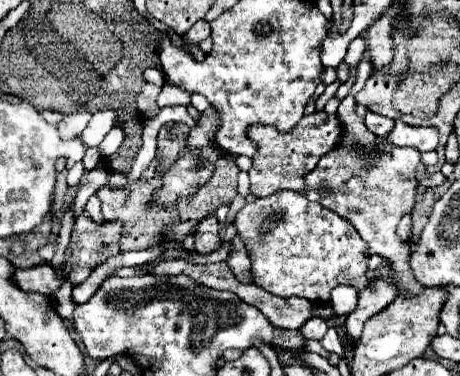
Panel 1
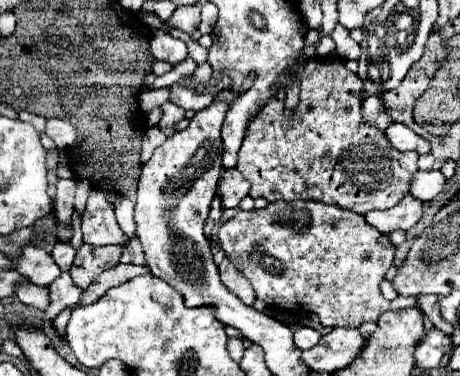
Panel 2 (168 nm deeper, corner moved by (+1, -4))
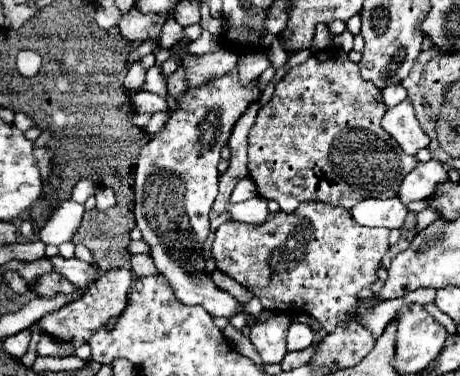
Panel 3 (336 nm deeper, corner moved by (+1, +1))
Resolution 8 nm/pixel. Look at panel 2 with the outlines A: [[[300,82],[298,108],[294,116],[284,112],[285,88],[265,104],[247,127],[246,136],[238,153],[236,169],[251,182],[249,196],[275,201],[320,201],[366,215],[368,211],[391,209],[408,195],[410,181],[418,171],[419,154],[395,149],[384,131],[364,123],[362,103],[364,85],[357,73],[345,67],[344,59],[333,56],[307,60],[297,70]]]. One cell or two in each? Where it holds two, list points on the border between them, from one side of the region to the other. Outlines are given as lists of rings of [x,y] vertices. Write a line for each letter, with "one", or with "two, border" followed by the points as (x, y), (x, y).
A: one

